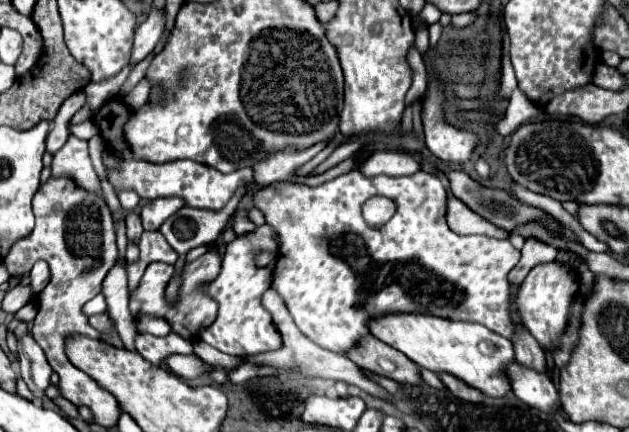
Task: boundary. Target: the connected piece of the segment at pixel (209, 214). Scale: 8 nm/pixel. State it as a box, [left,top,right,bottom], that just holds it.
[159,191,243,263]

